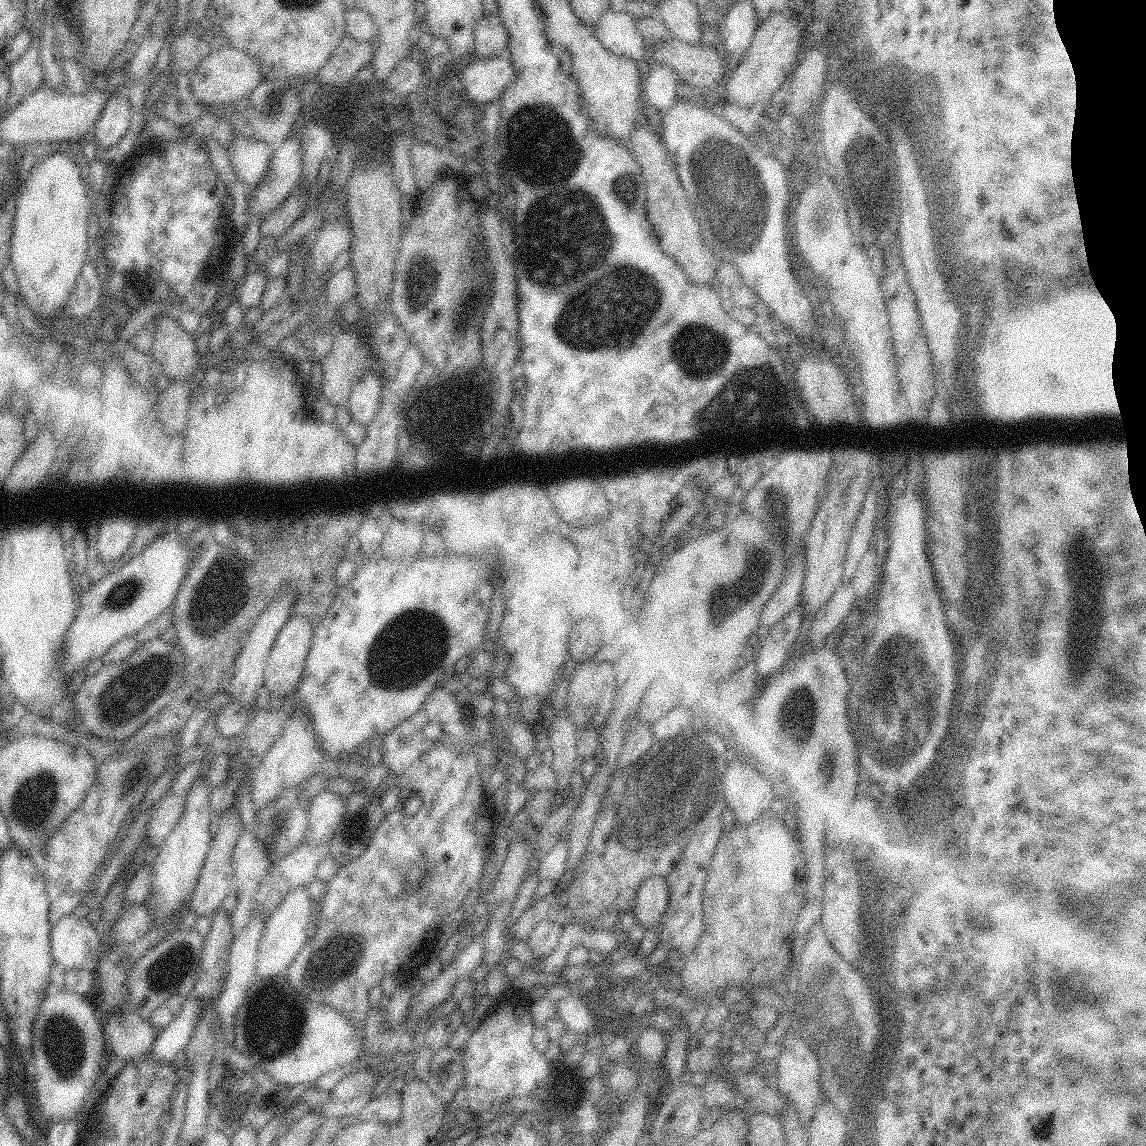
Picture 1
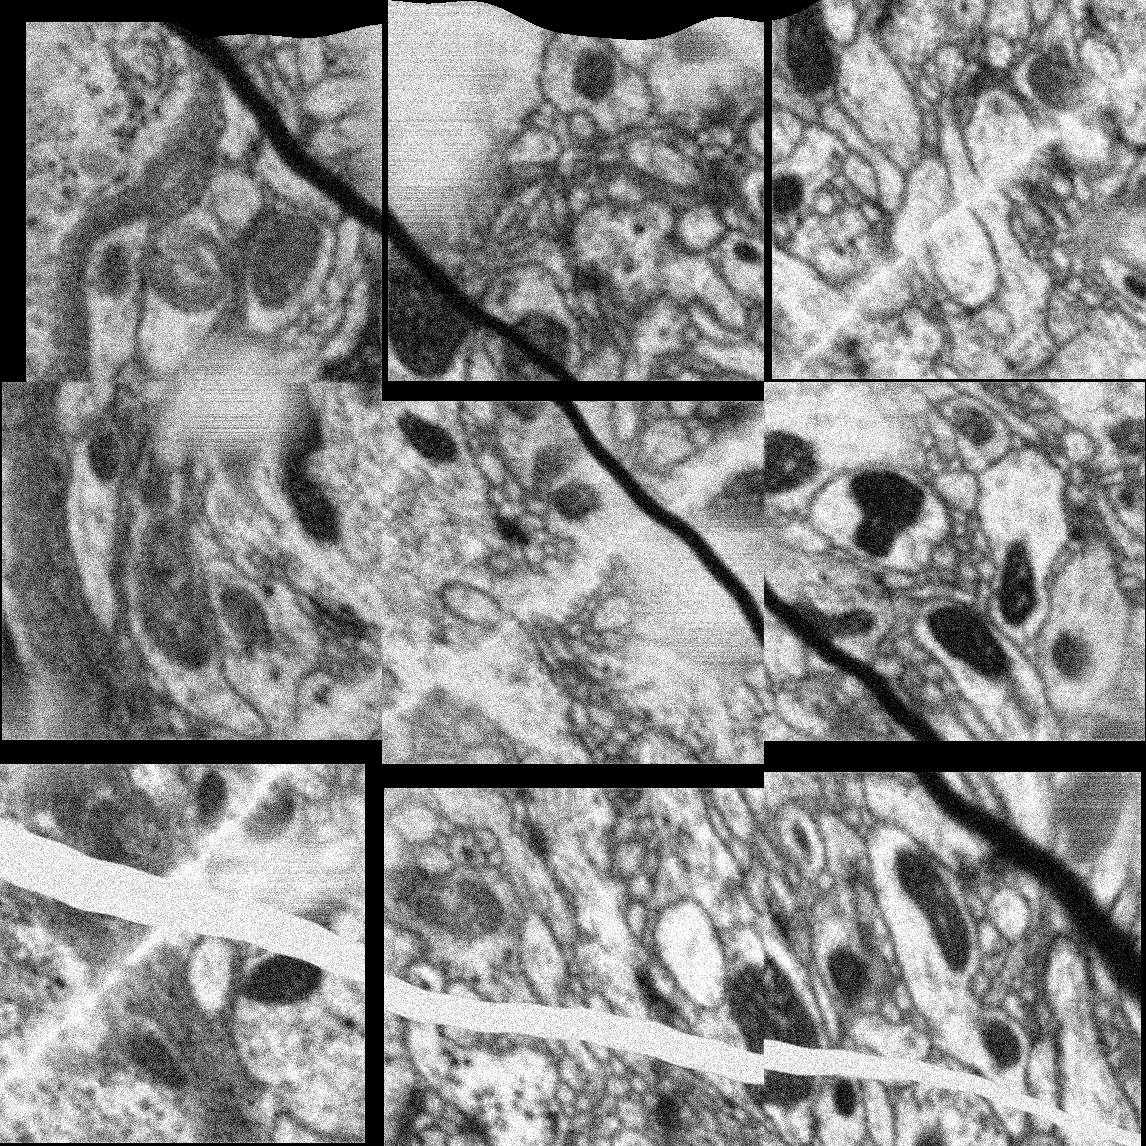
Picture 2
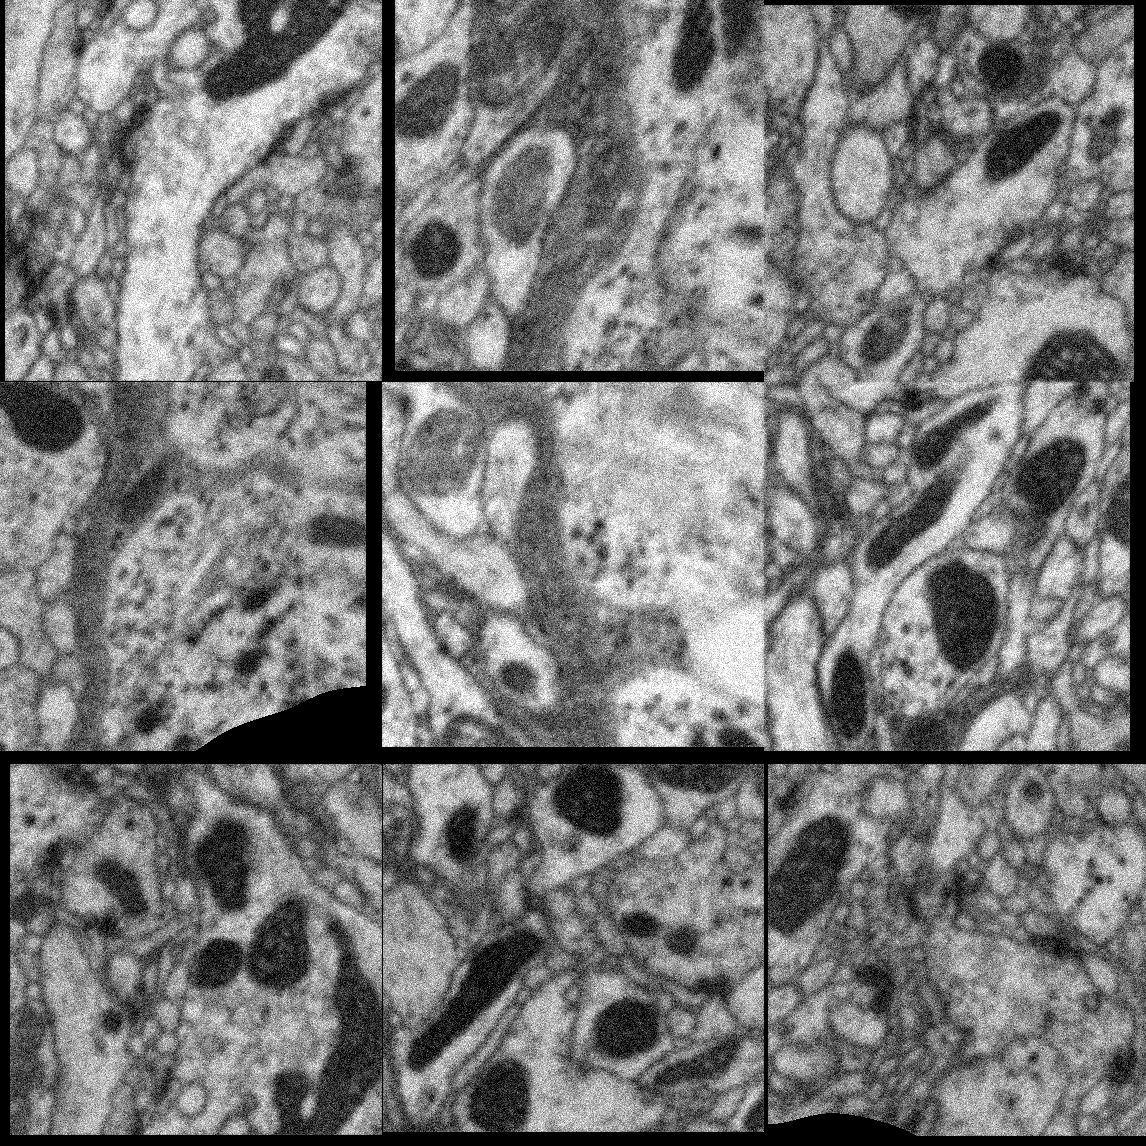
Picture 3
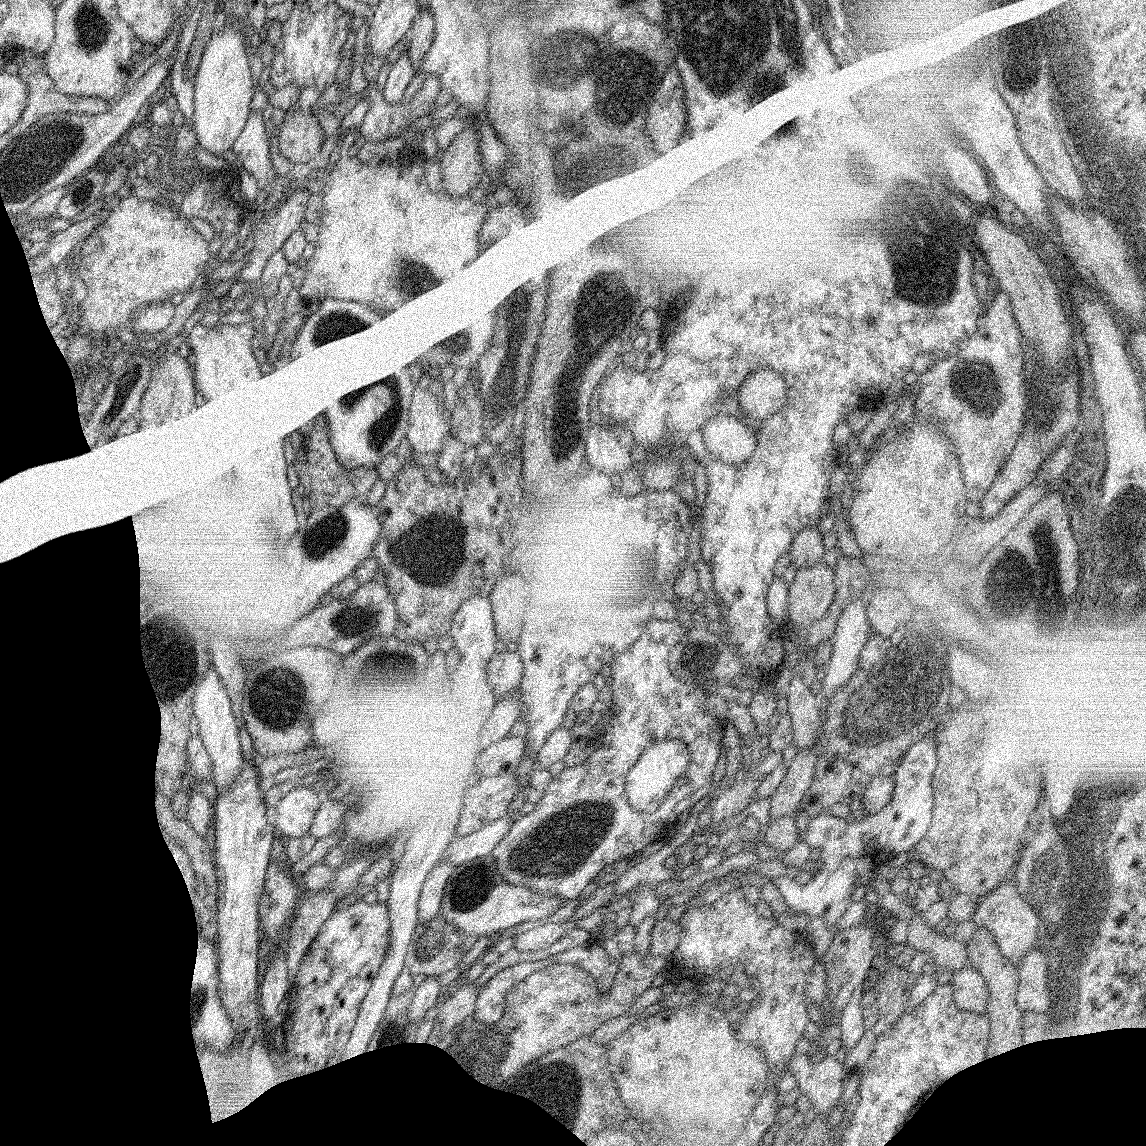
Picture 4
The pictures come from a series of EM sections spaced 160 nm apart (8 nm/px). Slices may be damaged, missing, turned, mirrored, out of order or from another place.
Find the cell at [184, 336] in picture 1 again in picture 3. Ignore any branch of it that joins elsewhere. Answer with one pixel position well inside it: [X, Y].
[933, 158]

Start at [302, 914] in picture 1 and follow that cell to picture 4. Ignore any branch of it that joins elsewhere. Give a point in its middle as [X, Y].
[463, 849]

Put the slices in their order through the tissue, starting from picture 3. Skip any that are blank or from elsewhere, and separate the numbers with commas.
3, 2, 4, 1

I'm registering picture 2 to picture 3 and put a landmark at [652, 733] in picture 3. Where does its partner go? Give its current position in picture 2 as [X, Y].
[15, 518]

